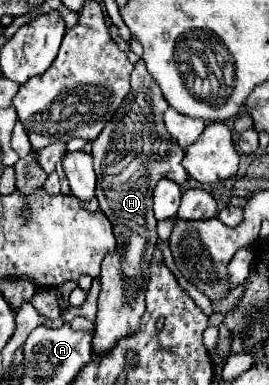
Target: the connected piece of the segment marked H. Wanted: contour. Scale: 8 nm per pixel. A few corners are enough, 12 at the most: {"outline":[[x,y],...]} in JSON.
{"outline":[[144,61],[92,143],[116,251],[100,273],[94,353],[136,333],[158,243],[152,189],[184,151]]}

